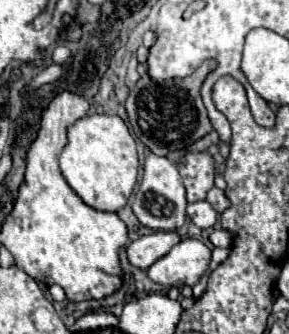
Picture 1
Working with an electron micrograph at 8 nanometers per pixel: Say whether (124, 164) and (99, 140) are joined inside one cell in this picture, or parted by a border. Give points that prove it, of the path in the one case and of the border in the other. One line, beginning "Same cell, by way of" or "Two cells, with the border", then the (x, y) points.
Same cell, by way of (108, 156)

